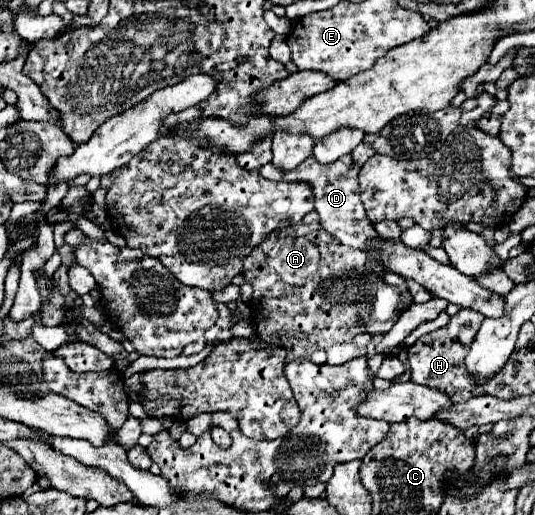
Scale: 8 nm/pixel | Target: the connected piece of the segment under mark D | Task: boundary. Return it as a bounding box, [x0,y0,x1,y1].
[259,154,381,262]

